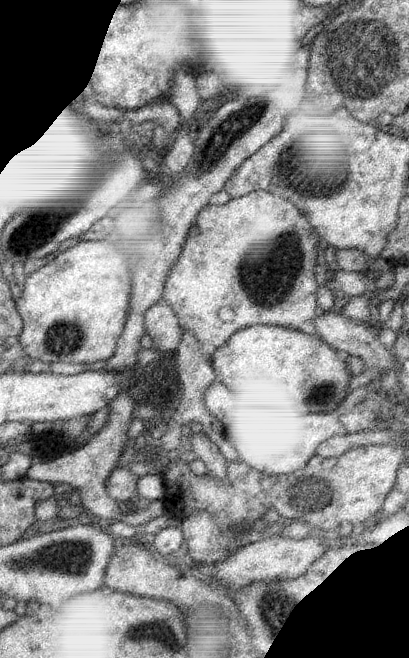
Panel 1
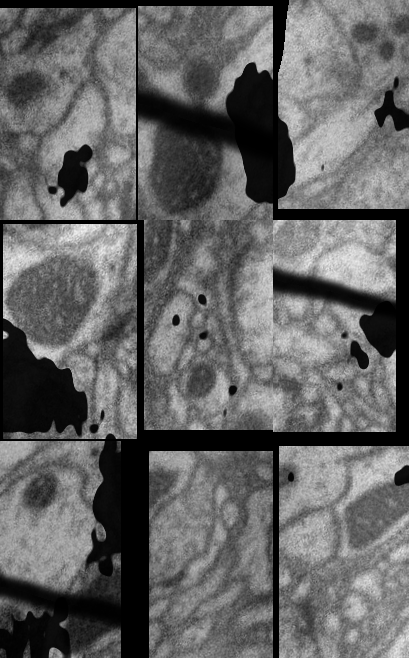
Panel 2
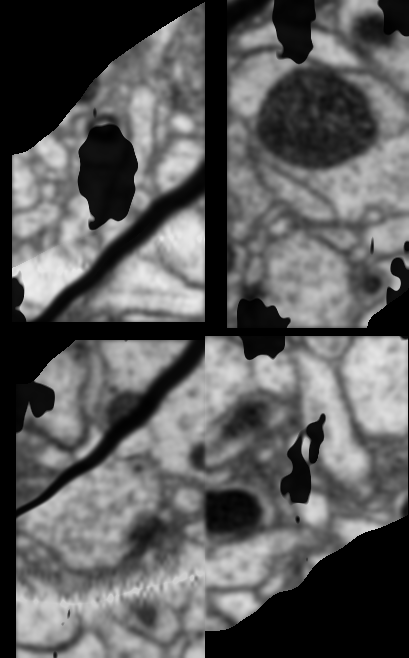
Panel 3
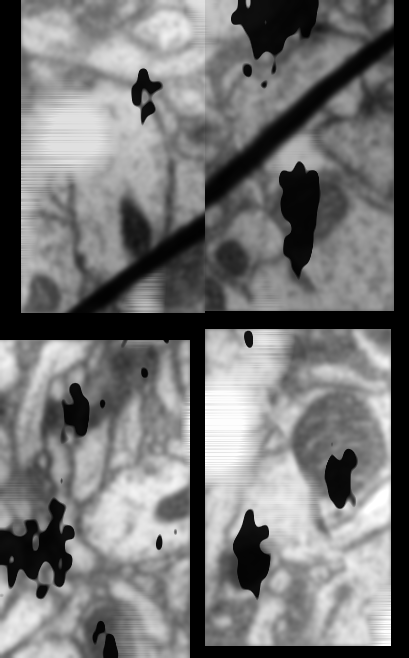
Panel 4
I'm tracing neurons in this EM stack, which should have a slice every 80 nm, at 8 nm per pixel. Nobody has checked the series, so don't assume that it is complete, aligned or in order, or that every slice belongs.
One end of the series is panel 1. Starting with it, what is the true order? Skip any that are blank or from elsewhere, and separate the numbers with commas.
1, 2, 3, 4

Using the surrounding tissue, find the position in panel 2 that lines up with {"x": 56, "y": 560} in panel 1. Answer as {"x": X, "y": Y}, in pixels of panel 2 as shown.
{"x": 375, "y": 511}

